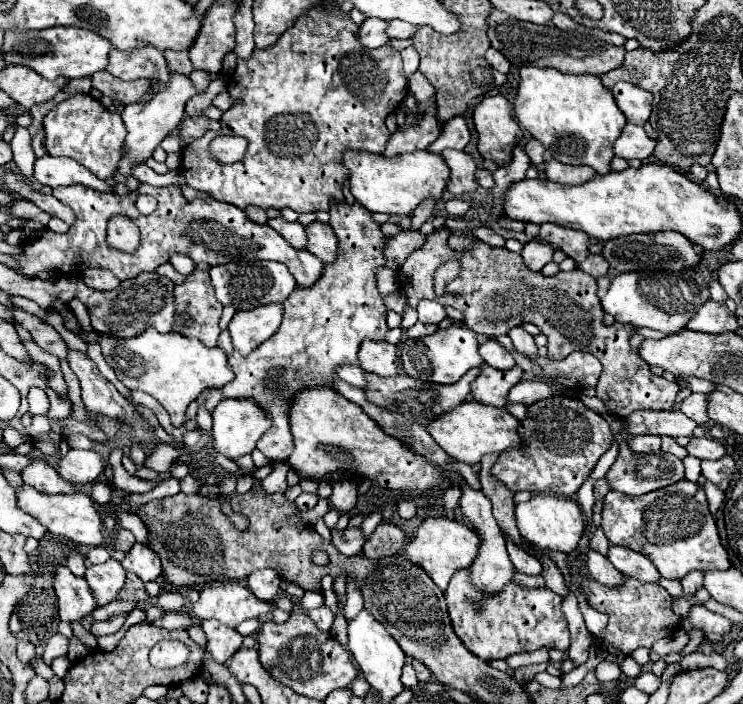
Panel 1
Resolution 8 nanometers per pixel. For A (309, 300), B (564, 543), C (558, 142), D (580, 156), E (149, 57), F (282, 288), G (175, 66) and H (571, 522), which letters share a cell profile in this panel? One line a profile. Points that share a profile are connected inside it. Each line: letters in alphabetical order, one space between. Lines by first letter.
A
B H
C D
E
F
G

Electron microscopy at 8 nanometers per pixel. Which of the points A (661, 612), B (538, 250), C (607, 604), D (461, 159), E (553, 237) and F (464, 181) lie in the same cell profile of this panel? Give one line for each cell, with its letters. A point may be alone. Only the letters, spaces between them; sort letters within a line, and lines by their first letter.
A C
B
D F
E

